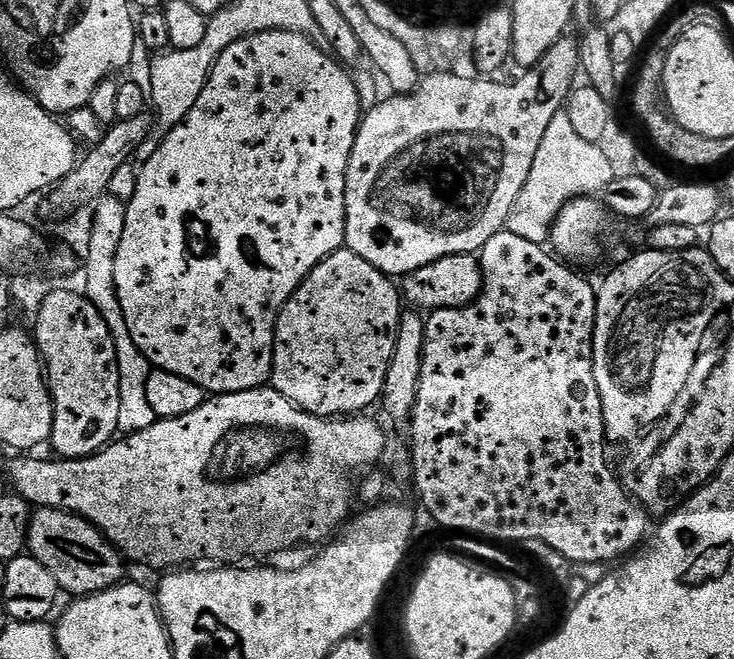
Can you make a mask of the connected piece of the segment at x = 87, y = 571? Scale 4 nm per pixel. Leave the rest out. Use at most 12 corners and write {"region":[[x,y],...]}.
{"region":[[33,511],[27,551],[79,598],[125,579],[89,520]]}

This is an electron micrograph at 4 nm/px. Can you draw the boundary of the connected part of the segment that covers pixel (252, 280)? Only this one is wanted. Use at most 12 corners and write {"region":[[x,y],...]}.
{"region":[[221,53],[142,166],[114,283],[153,369],[263,388],[345,247],[347,67]]}

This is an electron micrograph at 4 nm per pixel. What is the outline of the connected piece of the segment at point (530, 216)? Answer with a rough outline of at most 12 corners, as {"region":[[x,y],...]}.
{"region":[[561,110],[506,231],[547,245],[560,211],[617,175]]}

